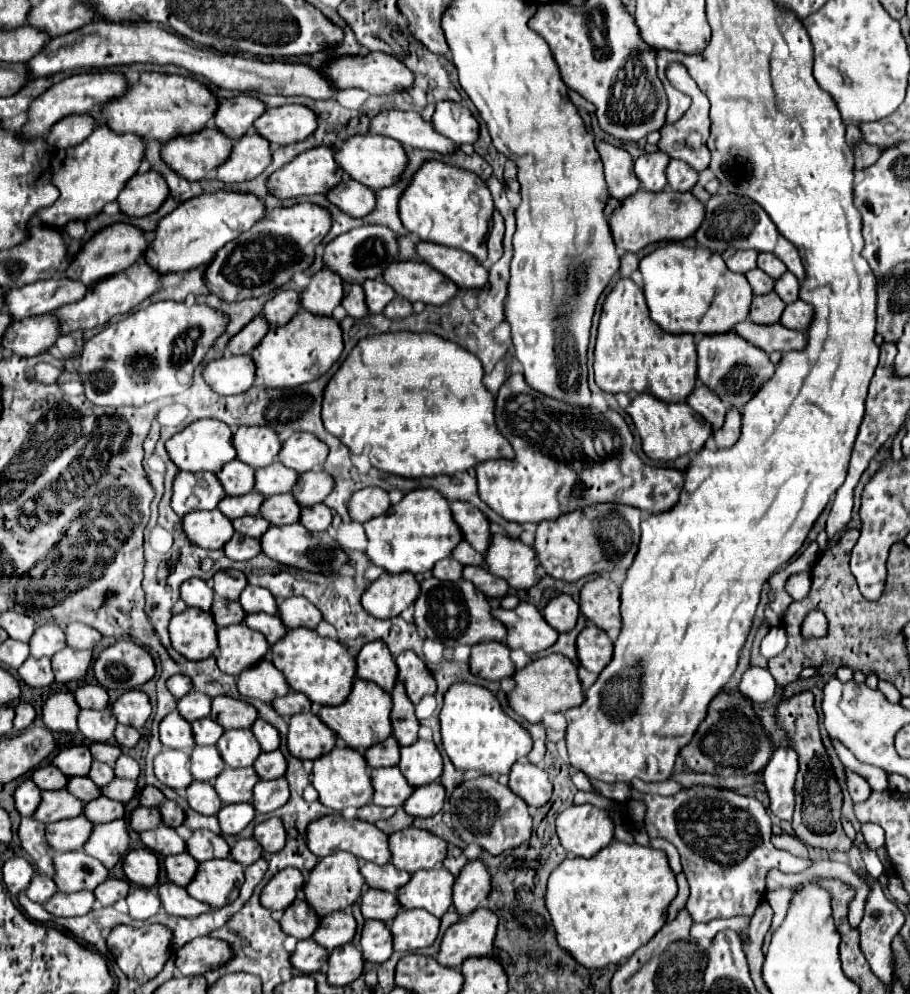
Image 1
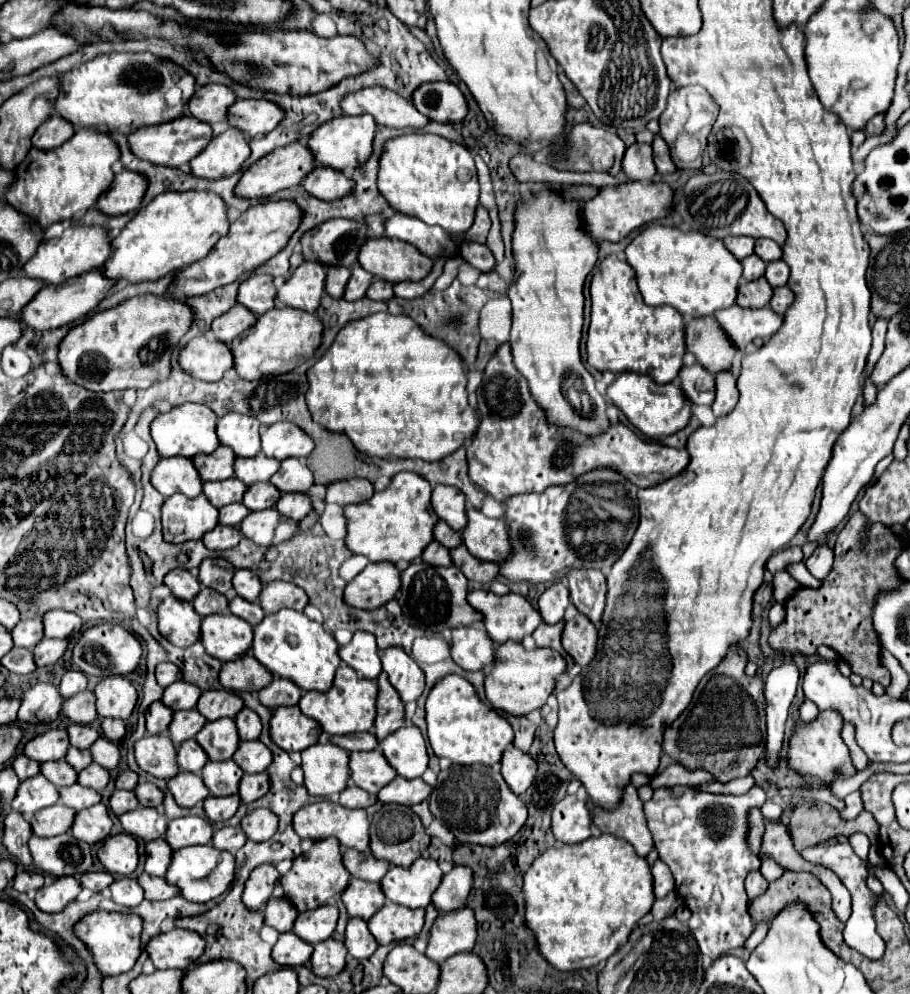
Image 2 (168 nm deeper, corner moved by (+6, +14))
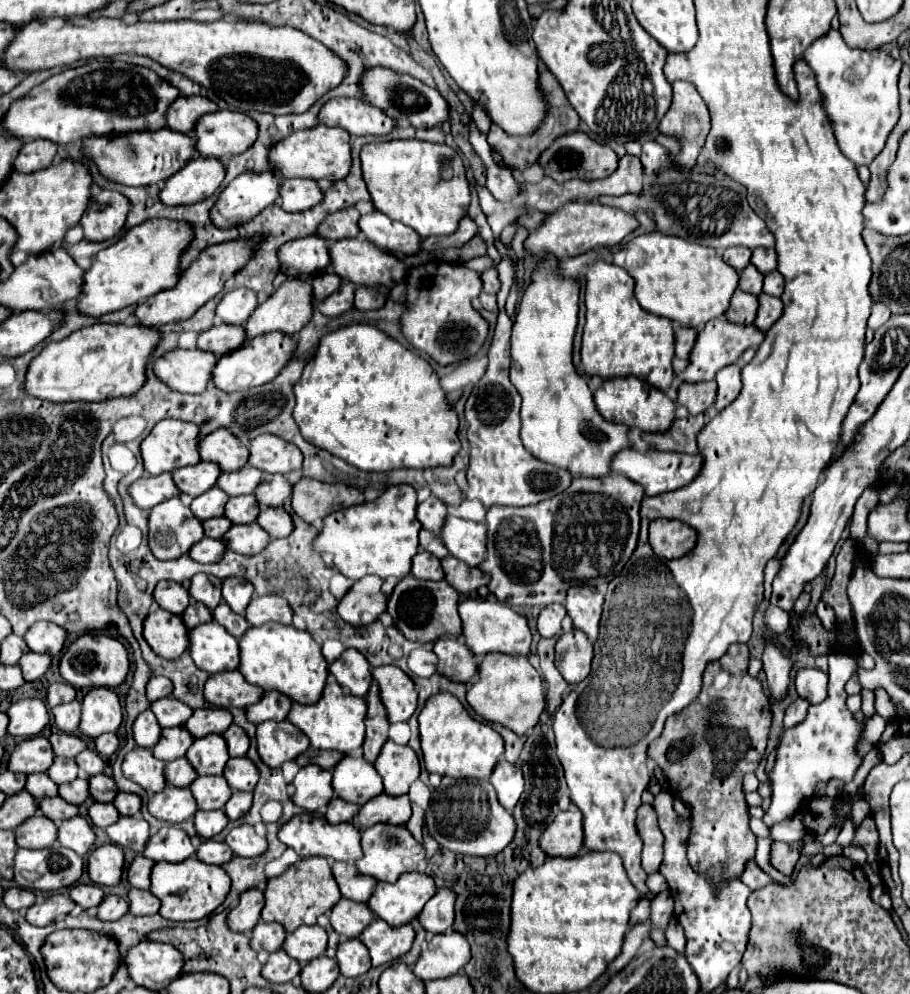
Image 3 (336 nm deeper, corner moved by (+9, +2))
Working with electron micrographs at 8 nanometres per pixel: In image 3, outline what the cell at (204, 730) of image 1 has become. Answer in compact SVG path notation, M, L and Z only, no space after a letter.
M180 726L180 728L162 728L160 740L152 748L152 754L158 760L170 762L170 760L182 758L192 742L194 742L194 738L188 734L188 730L184 726Z

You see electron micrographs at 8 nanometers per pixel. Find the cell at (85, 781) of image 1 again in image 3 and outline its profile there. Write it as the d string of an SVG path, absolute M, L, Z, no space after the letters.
M28 774L26 776L26 786L24 790L30 792L34 798L46 798L46 796L56 796L56 784L46 776L46 774Z

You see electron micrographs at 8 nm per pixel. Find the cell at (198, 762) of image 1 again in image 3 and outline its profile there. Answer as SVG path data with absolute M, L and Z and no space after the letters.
M178 758L166 764L164 768L164 778L168 784L176 786L176 788L188 788L188 784L196 778L198 774L192 772L192 766L188 764L188 760Z

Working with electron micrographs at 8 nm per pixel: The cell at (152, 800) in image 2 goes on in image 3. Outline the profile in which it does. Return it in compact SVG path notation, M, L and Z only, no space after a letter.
M118 792L116 798L112 800L114 808L124 814L124 816L136 816L140 812L140 798L136 794L128 794L128 792Z

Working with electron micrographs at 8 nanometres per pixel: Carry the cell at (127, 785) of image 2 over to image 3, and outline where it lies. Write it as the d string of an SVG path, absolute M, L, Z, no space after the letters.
M96 774L96 776L88 776L88 792L90 798L94 798L96 802L112 802L112 796L116 796L118 786L110 776Z

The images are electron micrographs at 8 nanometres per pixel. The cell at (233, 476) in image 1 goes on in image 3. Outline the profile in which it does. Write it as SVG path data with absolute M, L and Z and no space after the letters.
M198 462L194 466L176 468L172 472L172 478L174 478L174 484L178 486L178 490L192 498L196 498L196 496L204 494L208 488L216 486L218 476L220 476L220 468L216 468L216 464L212 464L212 462Z

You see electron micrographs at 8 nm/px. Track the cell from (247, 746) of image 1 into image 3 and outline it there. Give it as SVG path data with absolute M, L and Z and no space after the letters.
M212 734L194 740L194 744L186 752L186 758L200 776L206 776L206 774L222 774L230 756L228 750L224 748L224 738L220 734Z

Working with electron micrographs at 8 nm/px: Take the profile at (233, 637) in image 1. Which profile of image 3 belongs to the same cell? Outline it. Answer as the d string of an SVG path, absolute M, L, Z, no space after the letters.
M216 622L200 624L190 630L188 652L194 664L208 674L238 668L238 640L228 636Z

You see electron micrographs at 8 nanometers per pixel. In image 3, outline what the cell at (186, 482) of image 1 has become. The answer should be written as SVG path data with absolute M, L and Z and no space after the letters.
M168 472L160 474L160 476L142 476L136 482L130 484L128 494L132 496L134 504L142 510L150 510L156 504L172 498L172 496L180 496L180 490L176 488L172 476Z

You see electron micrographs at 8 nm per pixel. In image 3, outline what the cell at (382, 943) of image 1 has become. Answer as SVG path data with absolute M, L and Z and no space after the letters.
M340 940L336 960L340 974L346 978L358 978L370 970L368 950L360 944L360 940Z

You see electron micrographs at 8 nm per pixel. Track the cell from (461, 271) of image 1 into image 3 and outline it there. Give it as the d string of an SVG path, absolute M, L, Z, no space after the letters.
M370 212L358 220L360 232L378 248L394 250L404 256L412 256L420 250L420 236L412 228L390 220L382 212Z

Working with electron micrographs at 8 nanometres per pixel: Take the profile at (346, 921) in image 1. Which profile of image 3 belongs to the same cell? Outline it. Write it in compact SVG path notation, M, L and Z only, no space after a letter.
M314 924L314 926L300 926L296 932L288 934L282 948L290 958L298 960L300 966L304 966L316 956L322 956L326 952L326 944L328 936L324 928Z

